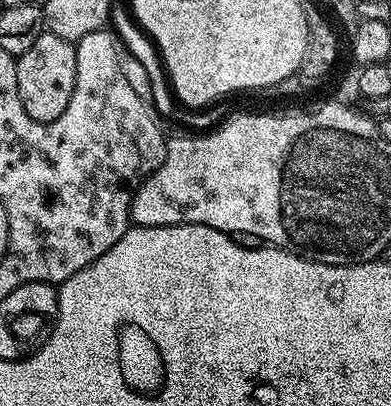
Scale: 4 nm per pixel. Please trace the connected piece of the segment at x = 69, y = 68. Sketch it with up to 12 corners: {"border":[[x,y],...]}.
{"border":[[43,31],[16,59],[31,119],[66,116],[75,42]]}

